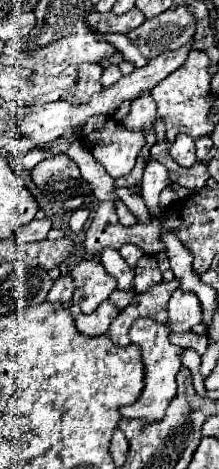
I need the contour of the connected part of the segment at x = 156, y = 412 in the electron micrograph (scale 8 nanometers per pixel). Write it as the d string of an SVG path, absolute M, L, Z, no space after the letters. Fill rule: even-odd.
M139 318L139 322L133 322L131 326L131 342L141 346L143 352L143 362L145 362L145 388L141 394L141 400L137 400L131 406L123 406L121 408L121 416L125 418L143 418L143 420L159 420L165 414L165 408L169 406L169 402L175 396L177 384L175 384L175 376L181 368L181 346L173 346L169 342L169 334L171 330L167 330L167 324L159 324L159 322L151 322L151 318Z

